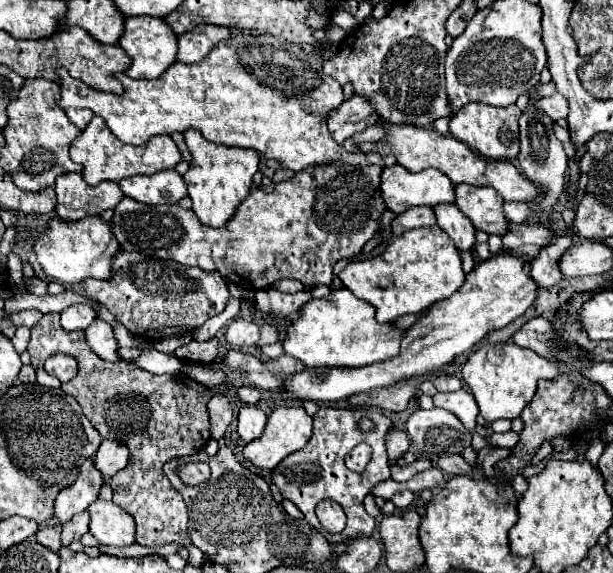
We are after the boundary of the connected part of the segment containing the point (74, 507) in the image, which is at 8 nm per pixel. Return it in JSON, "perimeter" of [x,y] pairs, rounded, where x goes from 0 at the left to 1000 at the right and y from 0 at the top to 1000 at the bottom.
{"perimeter":[[[139,801],[135,815],[129,818],[126,839],[103,853],[90,871],[90,899],[100,913],[113,909],[119,899],[135,895],[162,864],[162,853],[168,846],[168,829],[162,829],[162,818],[155,818],[155,801]]]}

